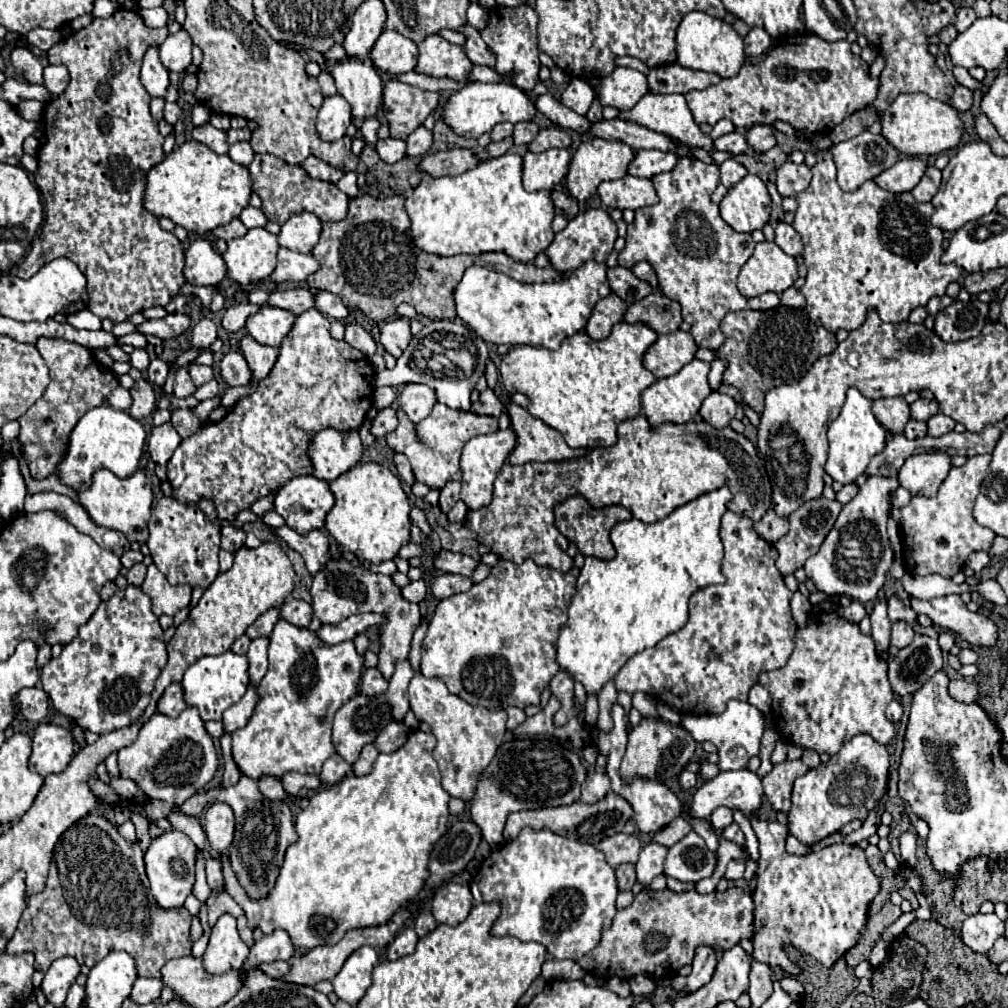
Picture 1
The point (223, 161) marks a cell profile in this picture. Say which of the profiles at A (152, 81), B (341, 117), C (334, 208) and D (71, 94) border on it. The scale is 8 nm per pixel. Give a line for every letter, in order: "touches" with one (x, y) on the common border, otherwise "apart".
A: apart
B: apart
C: touches (250, 178)
D: touches (144, 187)

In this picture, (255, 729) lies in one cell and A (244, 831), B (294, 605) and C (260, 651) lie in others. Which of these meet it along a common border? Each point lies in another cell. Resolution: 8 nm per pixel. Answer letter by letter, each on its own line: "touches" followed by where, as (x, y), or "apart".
A: touches (248, 776)
B: touches (292, 623)
C: touches (267, 662)

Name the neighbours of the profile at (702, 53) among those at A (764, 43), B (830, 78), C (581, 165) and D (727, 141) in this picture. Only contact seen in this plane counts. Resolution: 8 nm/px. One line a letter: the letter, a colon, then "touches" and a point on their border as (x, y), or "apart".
A: touches (744, 48)
B: touches (735, 74)
C: apart
D: apart

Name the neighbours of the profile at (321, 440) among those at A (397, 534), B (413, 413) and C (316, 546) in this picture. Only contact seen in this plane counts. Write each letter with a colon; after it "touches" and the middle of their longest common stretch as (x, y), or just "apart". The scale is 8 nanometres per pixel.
A: touches (345, 472)
B: apart
C: apart

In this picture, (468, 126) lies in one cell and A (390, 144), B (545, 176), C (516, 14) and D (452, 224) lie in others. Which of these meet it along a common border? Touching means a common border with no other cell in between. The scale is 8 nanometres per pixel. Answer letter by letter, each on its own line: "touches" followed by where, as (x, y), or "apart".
A: apart
B: apart
C: touches (518, 87)
D: apart

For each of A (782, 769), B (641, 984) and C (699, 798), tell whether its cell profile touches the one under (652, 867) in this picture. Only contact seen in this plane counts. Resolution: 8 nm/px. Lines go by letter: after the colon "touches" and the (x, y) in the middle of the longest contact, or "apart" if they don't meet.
A: apart
B: apart
C: apart

